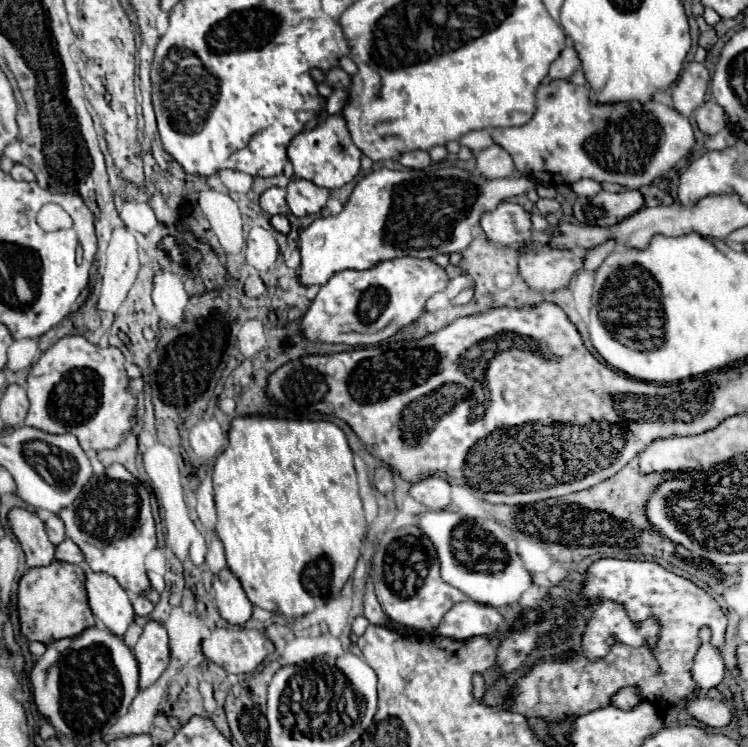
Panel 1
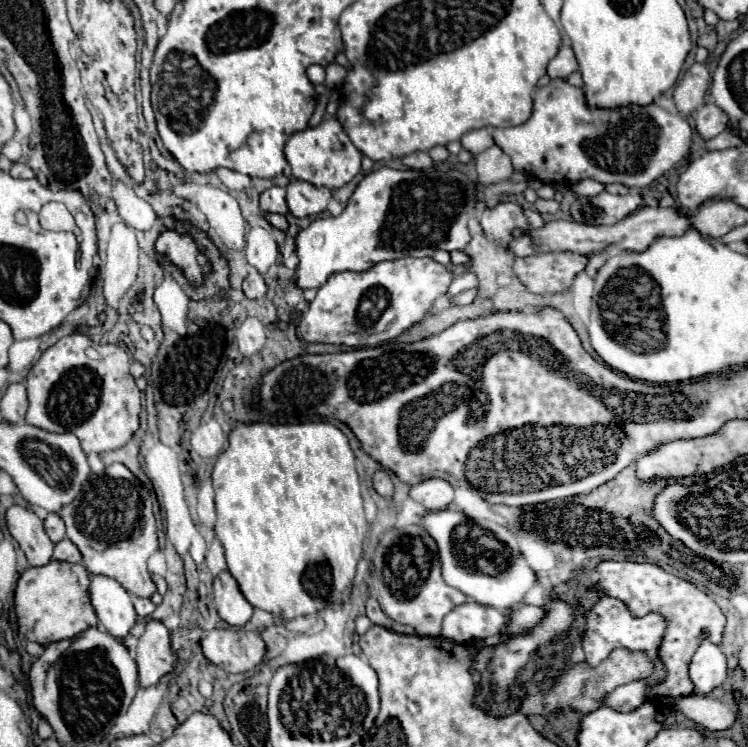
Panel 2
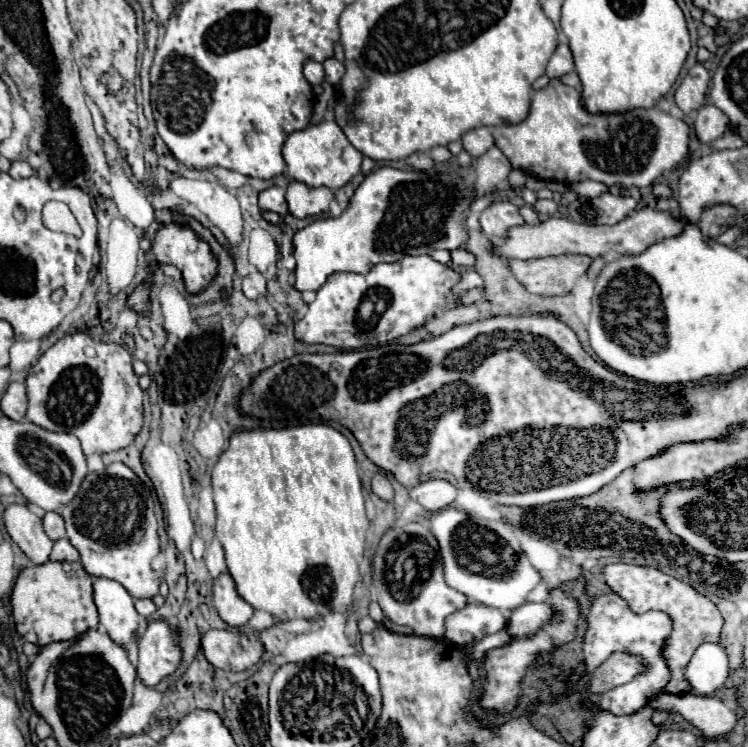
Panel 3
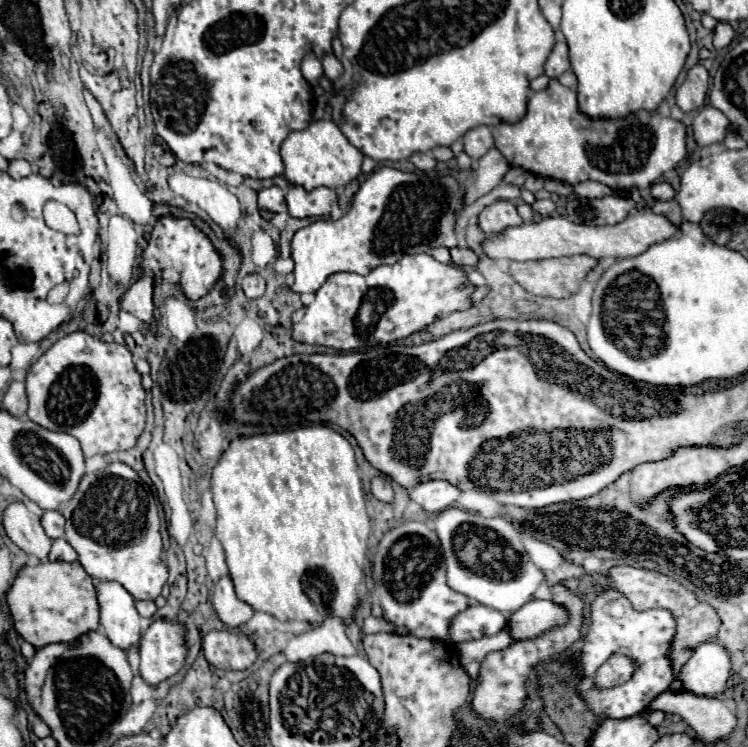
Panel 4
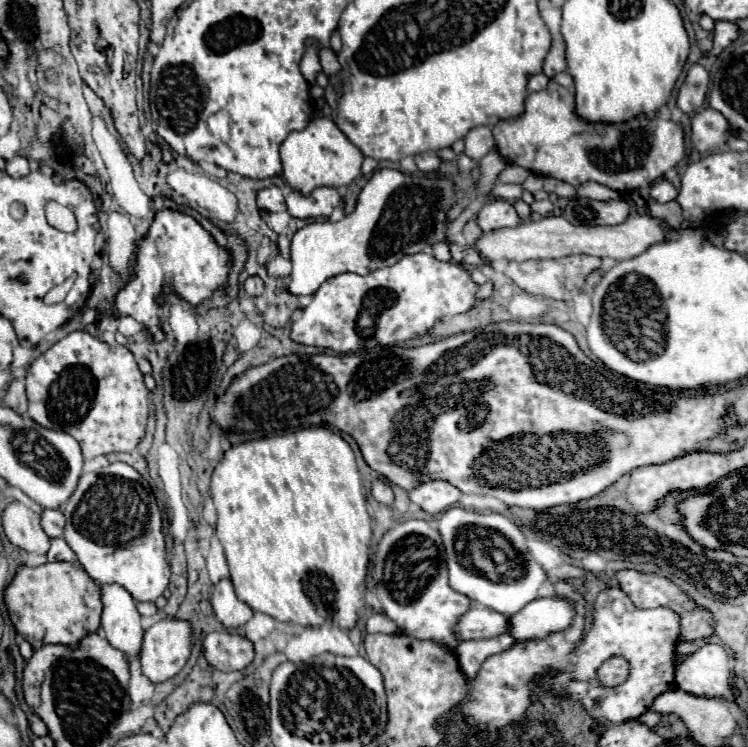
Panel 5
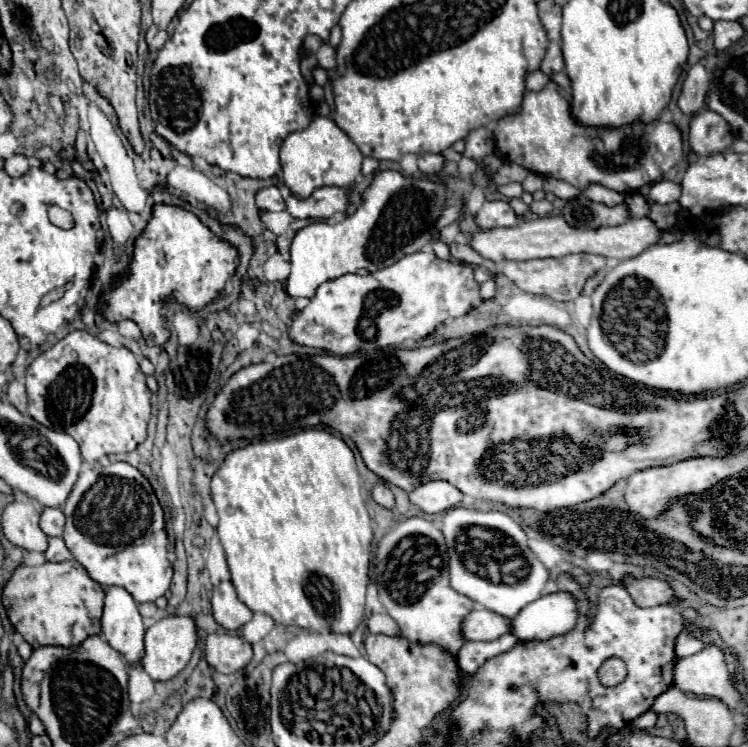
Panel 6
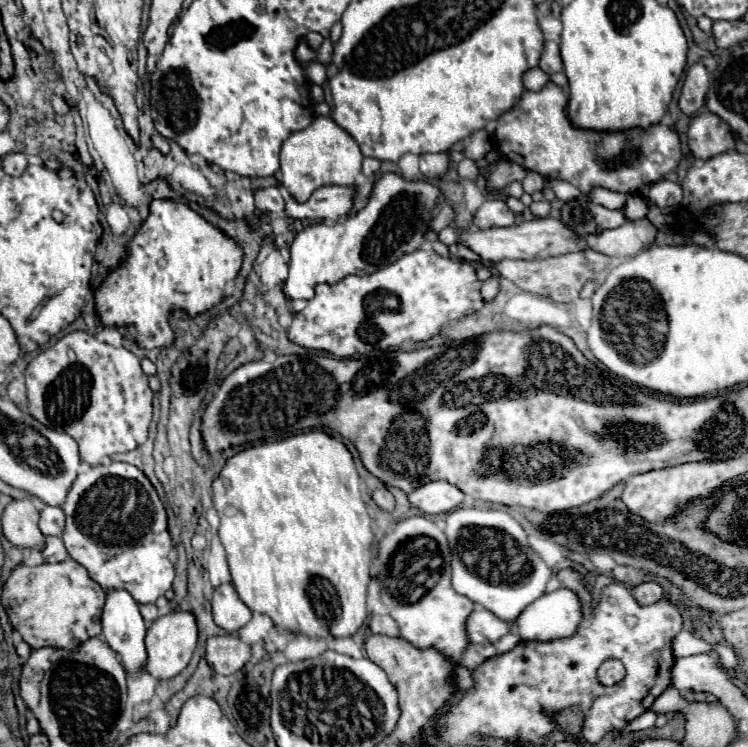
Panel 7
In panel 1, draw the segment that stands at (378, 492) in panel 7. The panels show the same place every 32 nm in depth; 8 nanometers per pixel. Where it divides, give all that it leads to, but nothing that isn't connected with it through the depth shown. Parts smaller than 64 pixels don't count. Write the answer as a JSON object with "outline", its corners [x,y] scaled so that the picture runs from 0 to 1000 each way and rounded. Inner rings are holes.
{"outline":[[[508,624],[500,635],[500,648],[505,653],[505,659],[516,661],[521,656],[527,656],[527,643],[524,643],[524,629],[519,624]]]}

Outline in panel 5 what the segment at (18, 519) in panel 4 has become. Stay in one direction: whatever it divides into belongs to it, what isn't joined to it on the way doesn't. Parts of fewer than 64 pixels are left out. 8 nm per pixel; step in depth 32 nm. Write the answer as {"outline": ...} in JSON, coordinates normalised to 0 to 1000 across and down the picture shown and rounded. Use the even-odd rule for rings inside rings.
{"outline":[[[16,672],[8,677],[3,688],[3,704],[11,723],[19,731],[35,739],[61,744],[67,734],[67,720],[53,704],[53,691],[45,688],[40,680],[35,680],[29,672]]]}

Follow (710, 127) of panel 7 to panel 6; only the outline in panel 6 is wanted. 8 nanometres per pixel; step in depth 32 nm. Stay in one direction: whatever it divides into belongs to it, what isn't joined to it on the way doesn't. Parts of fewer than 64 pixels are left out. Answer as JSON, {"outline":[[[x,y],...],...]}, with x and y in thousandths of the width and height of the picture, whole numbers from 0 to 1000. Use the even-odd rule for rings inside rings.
{"outline":[[[939,147],[922,163],[922,195],[933,209],[947,209],[976,198],[979,179],[973,163],[952,150]]]}

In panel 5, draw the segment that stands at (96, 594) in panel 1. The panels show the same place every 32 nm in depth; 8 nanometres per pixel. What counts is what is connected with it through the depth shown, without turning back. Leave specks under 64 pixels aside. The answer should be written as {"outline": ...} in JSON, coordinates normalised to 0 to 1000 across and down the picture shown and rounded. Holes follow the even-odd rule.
{"outline":[[[136,782],[136,843],[142,857],[166,876],[187,876],[190,835],[179,801],[160,782]]]}

